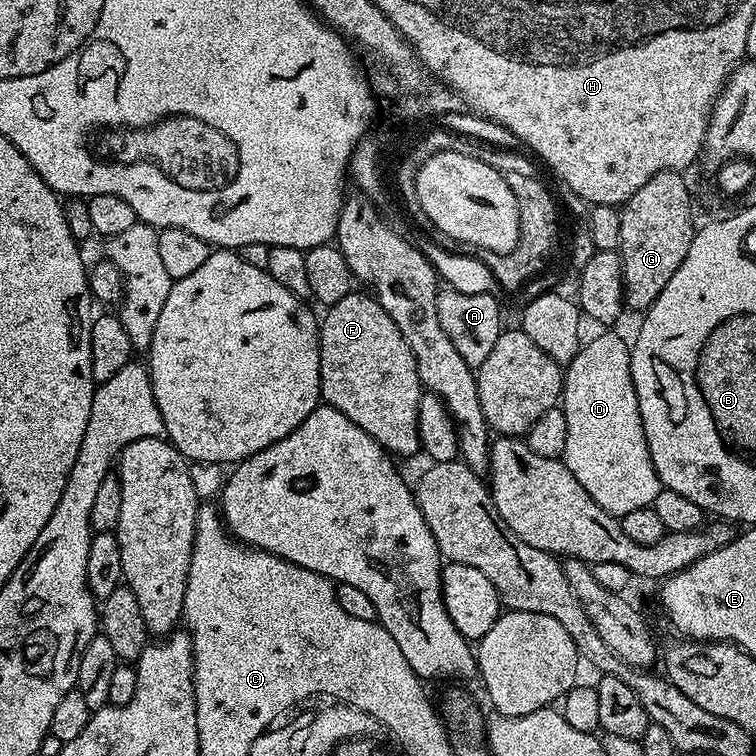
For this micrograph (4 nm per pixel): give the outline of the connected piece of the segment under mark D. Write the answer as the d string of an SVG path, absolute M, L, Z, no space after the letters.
M604 330L601 336L596 336L592 341L585 343L576 351L576 356L572 359L562 372L562 407L566 414L566 450L563 454L564 465L570 470L570 474L574 474L574 478L578 478L578 482L582 482L582 486L586 490L586 494L590 494L590 498L594 498L594 502L598 502L598 506L602 506L602 510L606 510L614 517L625 516L630 514L630 510L642 510L649 507L654 502L654 498L658 498L662 487L658 474L654 470L654 462L650 458L650 450L646 446L646 434L642 430L642 414L638 410L638 394L634 390L634 378L630 370L630 362L632 361L632 353L629 346L622 342L621 338L612 330Z

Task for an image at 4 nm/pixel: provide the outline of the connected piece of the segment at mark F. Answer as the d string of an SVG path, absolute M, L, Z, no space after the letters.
M351 290L340 302L328 306L324 313L320 320L320 394L323 403L346 414L354 426L362 426L362 430L378 441L385 452L397 457L419 453L418 398L422 385L414 354L410 354L410 346L406 346L406 338L402 338L390 314L382 310L375 296L363 296L358 290Z

